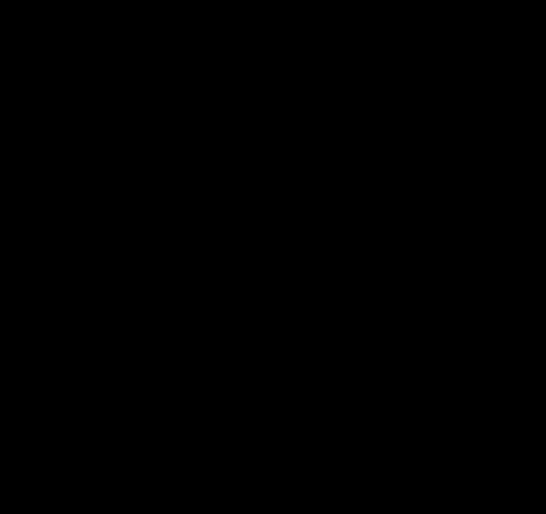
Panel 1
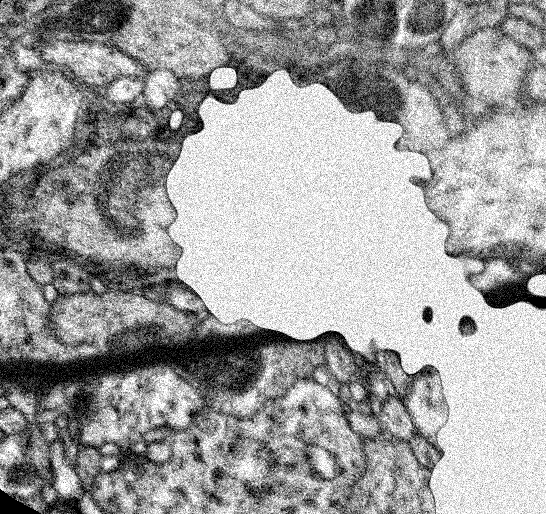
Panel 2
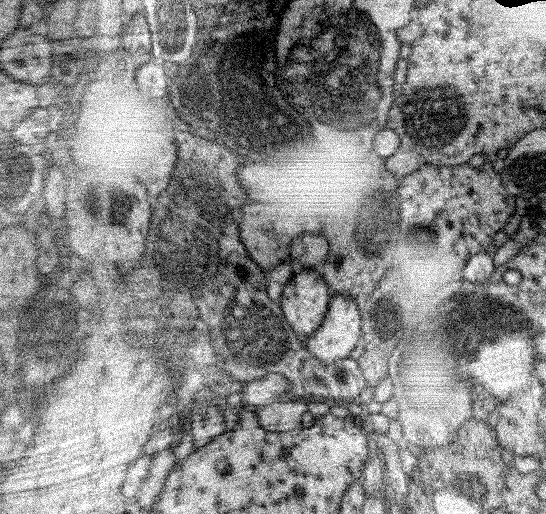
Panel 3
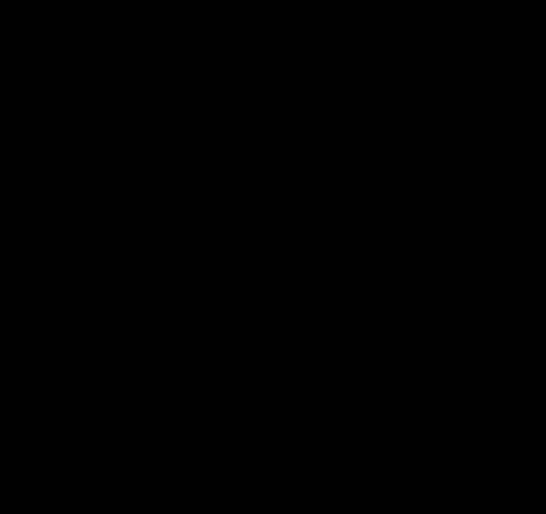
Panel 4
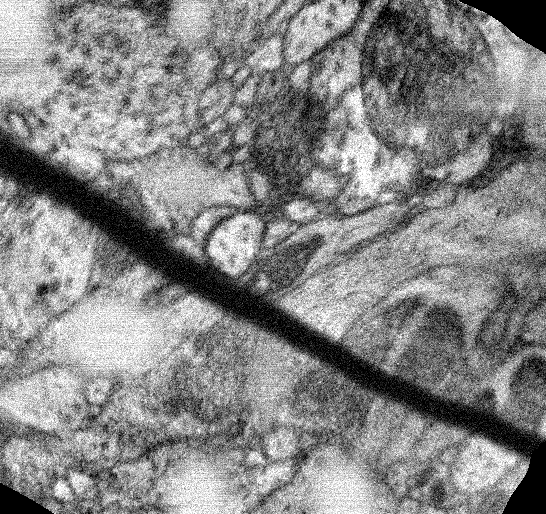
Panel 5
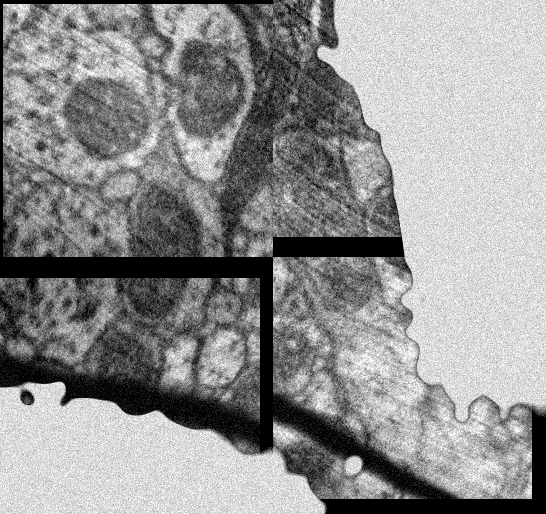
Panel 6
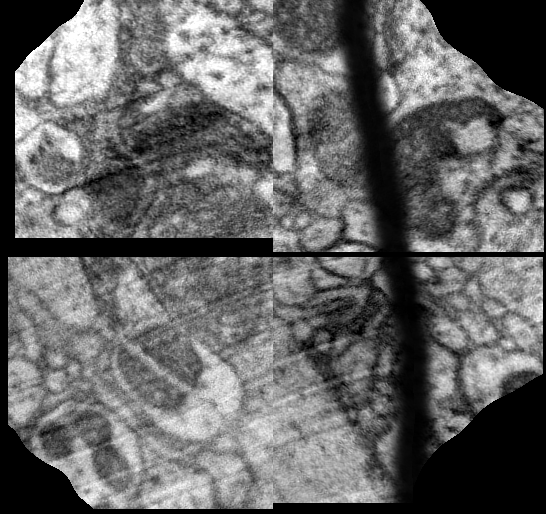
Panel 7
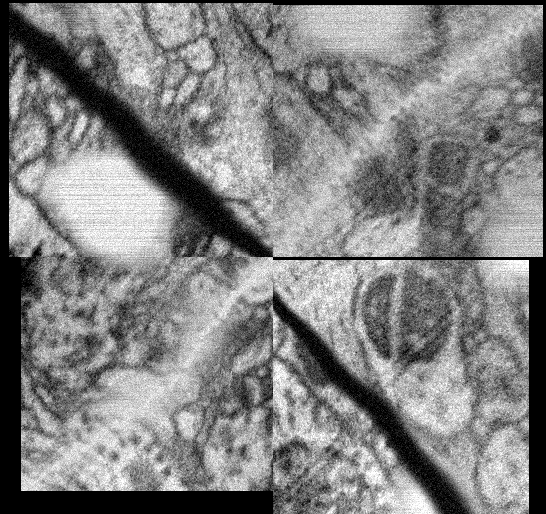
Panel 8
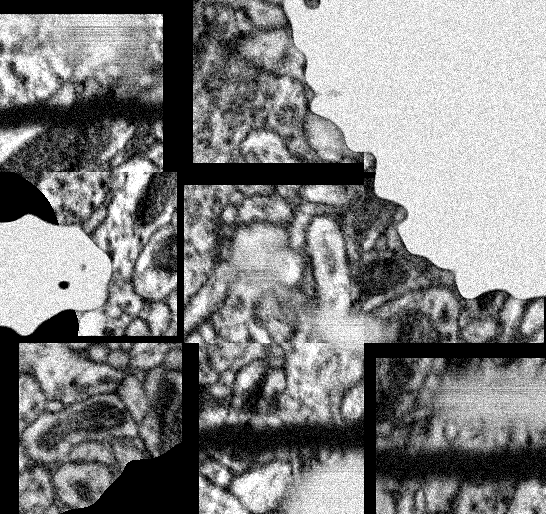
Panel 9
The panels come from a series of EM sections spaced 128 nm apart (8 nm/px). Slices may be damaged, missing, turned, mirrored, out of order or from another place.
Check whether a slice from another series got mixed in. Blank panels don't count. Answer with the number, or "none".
9

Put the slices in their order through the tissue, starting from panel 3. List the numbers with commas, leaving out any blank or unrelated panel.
3, 6, 7, 2, 5, 8

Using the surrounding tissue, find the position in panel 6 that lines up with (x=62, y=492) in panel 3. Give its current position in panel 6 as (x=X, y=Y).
(x=448, y=471)

